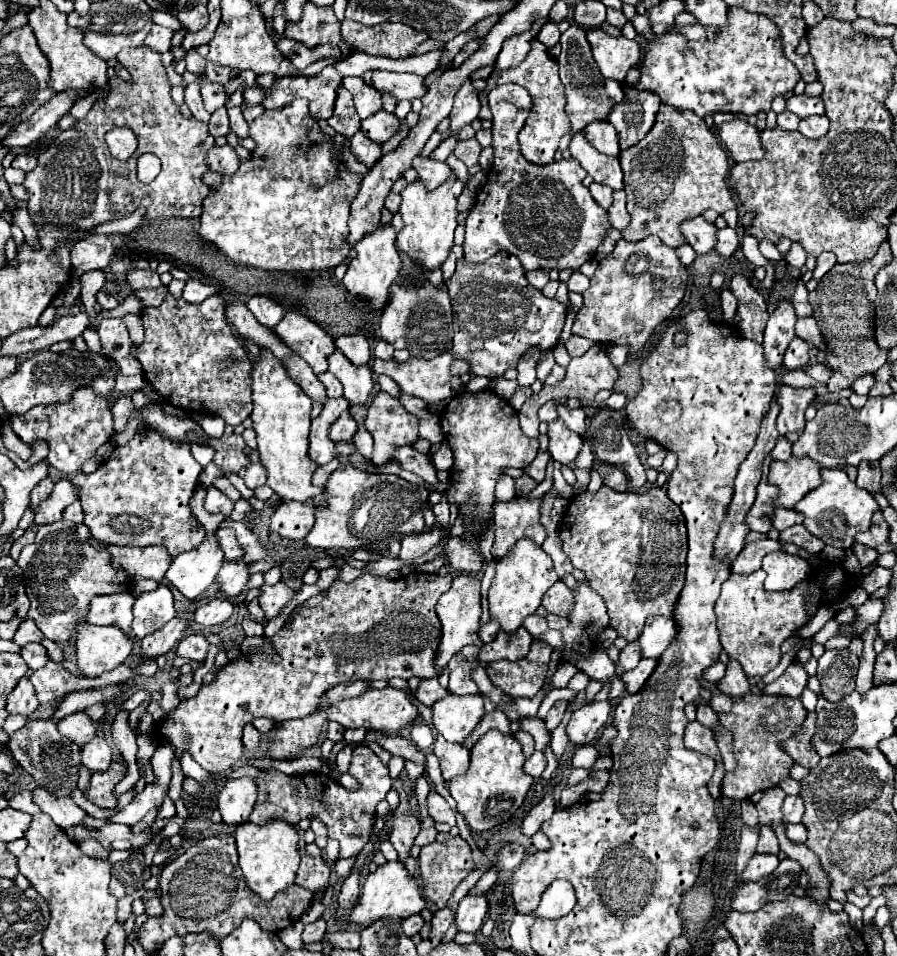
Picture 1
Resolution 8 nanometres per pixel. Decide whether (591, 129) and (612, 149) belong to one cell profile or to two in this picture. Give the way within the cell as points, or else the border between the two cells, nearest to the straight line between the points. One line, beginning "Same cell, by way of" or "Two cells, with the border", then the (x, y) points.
Same cell, by way of (599, 141)

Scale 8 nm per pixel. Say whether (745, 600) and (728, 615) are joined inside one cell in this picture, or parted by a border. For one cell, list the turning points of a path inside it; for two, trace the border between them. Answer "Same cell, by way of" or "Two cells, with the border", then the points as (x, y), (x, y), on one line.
Same cell, by way of (734, 604)

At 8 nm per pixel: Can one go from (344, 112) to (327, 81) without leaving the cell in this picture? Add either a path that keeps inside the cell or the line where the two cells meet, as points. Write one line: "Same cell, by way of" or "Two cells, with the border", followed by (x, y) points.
Two cells, with the border (327, 121), (332, 117), (332, 114), (334, 113), (336, 98), (338, 97), (338, 90), (339, 87), (342, 85)

